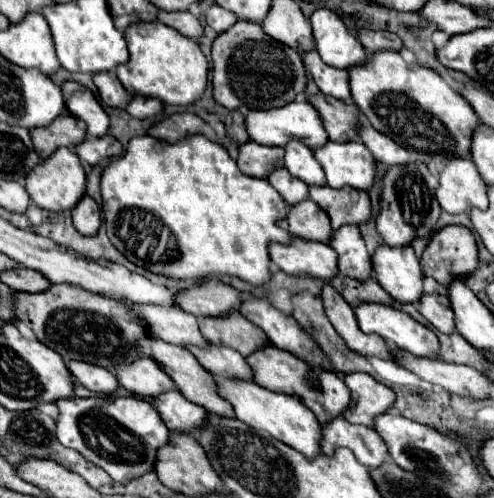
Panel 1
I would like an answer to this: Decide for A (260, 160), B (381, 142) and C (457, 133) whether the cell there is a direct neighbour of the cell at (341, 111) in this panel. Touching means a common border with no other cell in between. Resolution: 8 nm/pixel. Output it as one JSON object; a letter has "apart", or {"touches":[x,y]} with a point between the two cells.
{"A":"apart","B":{"touches":[356,127]},"C":{"touches":[358,110]}}

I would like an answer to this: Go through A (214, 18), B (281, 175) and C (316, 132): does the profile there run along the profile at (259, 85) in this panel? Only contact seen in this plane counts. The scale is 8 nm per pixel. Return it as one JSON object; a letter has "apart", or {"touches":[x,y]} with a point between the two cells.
{"A":{"touches":[227,29]},"B":"apart","C":{"touches":[273,107]}}

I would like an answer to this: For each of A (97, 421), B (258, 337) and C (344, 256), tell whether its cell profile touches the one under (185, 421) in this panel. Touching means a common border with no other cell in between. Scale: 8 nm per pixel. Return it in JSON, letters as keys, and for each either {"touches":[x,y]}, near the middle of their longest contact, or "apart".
{"A":{"touches":[159,415]},"B":"apart","C":"apart"}

